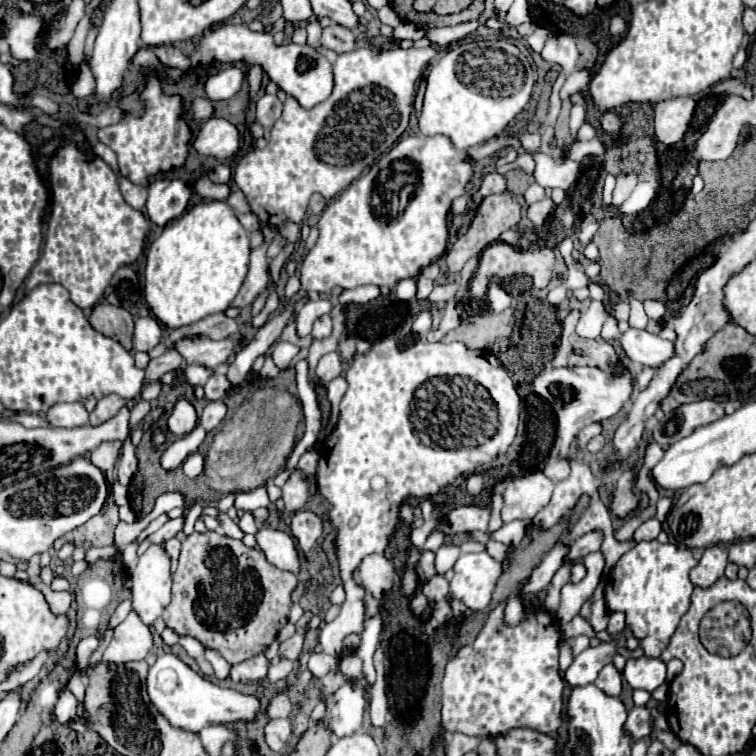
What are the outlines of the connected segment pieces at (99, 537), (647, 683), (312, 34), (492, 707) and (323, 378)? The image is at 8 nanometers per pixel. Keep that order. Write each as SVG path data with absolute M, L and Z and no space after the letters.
M106 503L104 511L98 513L96 517L92 517L86 525L78 527L76 531L72 531L68 537L74 543L82 543L82 541L90 541L94 547L102 547L102 545L112 545L114 539L114 527L118 525L118 513L116 513L116 505L114 503Z
M630 657L626 661L624 679L632 689L654 691L666 681L666 663L650 657Z
M312 19L308 23L308 43L310 43L310 47L320 49L320 25L316 19Z
M556 543L542 563L532 571L528 583L522 591L522 601L526 605L526 619L524 623L510 627L502 621L504 617L504 603L500 603L494 611L490 611L490 617L480 631L478 639L472 645L462 647L456 657L452 657L444 669L442 679L442 729L444 733L460 731L464 735L484 737L484 735L500 735L502 731L508 731L510 727L534 727L542 733L556 733L562 725L562 693L564 693L564 681L558 671L558 643L562 639L560 629L556 627L556 621L548 611L540 607L546 587L552 581L552 575L562 567L562 557L568 553L568 547L562 543Z
M326 353L316 367L316 375L320 383L328 383L332 379L336 379L342 373L342 363L340 363L340 355L338 353Z

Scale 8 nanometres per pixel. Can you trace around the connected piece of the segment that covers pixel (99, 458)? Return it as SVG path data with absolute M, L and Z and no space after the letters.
M120 441L102 443L98 449L92 451L90 461L92 461L96 467L100 467L100 471L102 471L106 477L114 477L114 465L116 465L116 461L118 461L120 449L122 449L122 443L120 443Z

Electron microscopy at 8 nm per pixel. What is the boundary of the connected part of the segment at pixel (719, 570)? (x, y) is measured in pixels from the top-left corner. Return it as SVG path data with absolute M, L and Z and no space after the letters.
M722 545L708 547L698 565L690 571L690 581L698 587L710 587L724 575L726 565L728 565L726 549Z

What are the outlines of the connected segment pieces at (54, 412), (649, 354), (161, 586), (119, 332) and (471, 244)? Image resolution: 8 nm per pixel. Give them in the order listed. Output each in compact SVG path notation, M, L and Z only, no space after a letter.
M58 403L46 413L46 419L52 427L82 427L88 423L88 411L82 403Z
M628 329L620 337L620 343L632 361L648 365L652 369L658 369L670 357L674 357L674 343L672 341L666 341L658 335L644 331L644 329Z
M162 545L150 547L132 573L132 609L142 623L152 625L170 603L170 557Z
M98 303L92 309L90 323L102 335L116 339L126 351L132 349L134 319L132 319L132 315L124 307L114 307L110 303Z
M502 193L502 195L488 195L482 199L480 207L476 209L476 217L472 219L468 231L448 249L446 253L446 265L448 265L448 271L450 273L458 273L464 263L474 257L474 255L480 255L490 243L498 241L498 235L502 235L504 231L516 227L522 219L522 207L520 203L510 195L510 193Z

